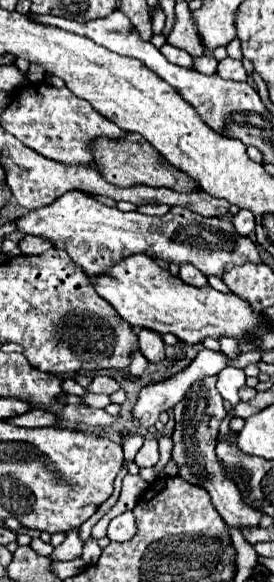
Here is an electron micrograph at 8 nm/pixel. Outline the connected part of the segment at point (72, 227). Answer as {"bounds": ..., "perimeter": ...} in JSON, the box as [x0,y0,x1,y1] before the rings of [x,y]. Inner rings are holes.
{"bounds":[18,192,258,276],"perimeter":[[[68,192],[52,206],[28,212],[18,220],[18,230],[54,242],[54,248],[66,250],[88,276],[104,274],[112,264],[138,252],[174,264],[188,262],[202,274],[214,276],[220,276],[220,270],[224,270],[228,262],[244,264],[244,256],[258,256],[256,244],[248,238],[238,238],[230,220],[204,218],[188,208],[170,208],[164,216],[120,212],[118,208],[100,204],[84,192]]]}

